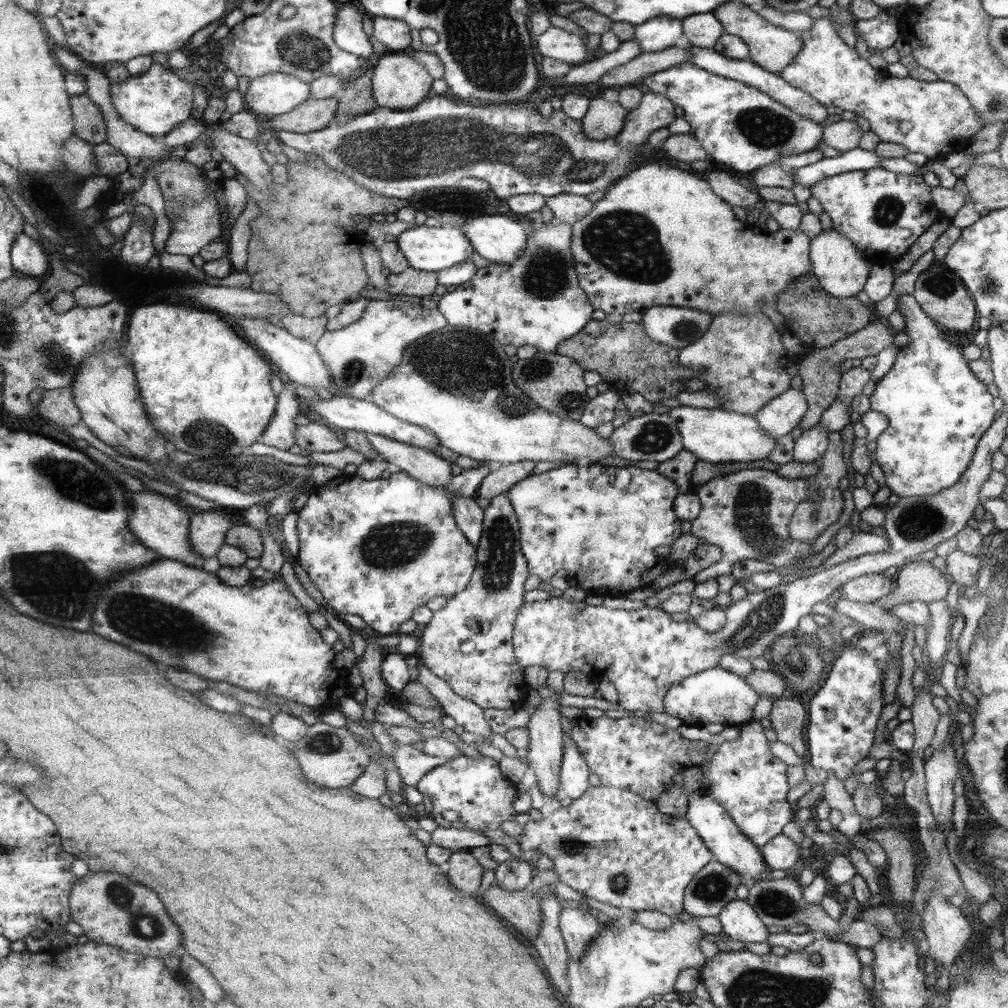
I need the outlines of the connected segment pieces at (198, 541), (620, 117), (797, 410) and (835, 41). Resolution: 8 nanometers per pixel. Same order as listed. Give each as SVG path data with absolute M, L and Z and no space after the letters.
M224 508L196 511L190 519L191 544L202 558L212 558L227 542L226 533L231 524L226 517L229 513Z
M603 97L591 100L591 107L583 122L583 131L591 139L616 137L624 129L628 110L618 101L610 102Z
M792 388L772 398L768 405L763 406L754 416L759 420L760 426L772 438L782 438L792 432L799 421L806 414L807 400L802 390Z
M832 4L830 15L815 20L813 26L801 33L803 48L792 64L788 64L779 75L792 86L800 88L816 98L819 104L826 108L838 107L843 111L854 112L870 123L870 131L877 134L882 142L896 142L906 146L910 152L925 154L930 160L942 158L953 149L965 150L970 144L970 139L983 127L976 117L972 102L955 83L944 82L938 79L936 82L926 82L910 76L897 78L885 71L878 71L870 66L870 62L864 60L850 48L839 36L837 24L848 24L854 17L849 10L841 8L838 4Z

